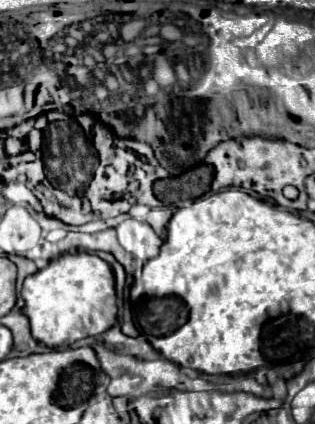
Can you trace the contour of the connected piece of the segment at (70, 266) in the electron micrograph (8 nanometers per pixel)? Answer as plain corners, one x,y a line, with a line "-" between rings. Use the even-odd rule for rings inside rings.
62,254
36,274
28,276
22,286
22,298
26,302
24,314
32,324
34,340
46,344
48,348
60,348
74,344
80,338
102,334
104,330
116,324
116,292
114,292
114,274
112,268
98,258
96,254

